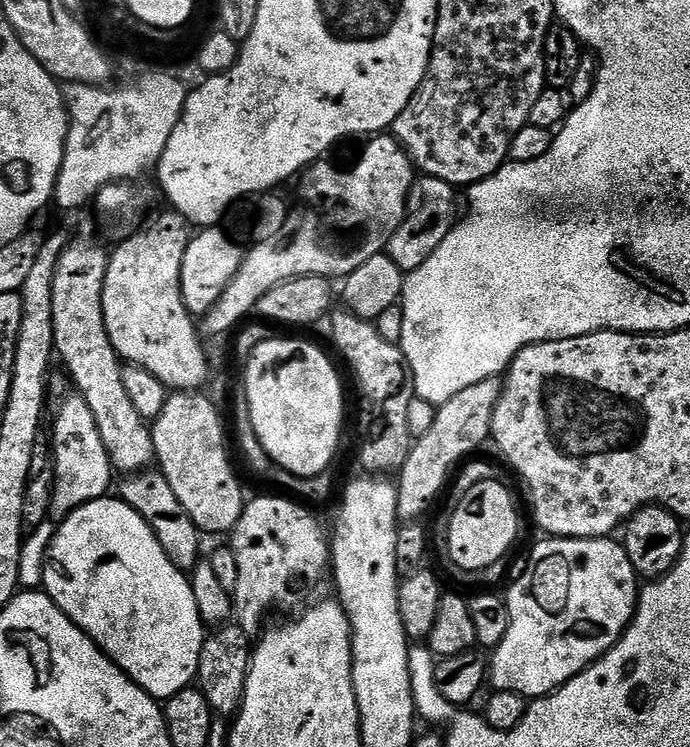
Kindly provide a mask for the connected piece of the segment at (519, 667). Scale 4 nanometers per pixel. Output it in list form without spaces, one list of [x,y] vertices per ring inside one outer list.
[[[562,536],[559,538],[540,538],[532,548],[532,553],[528,556],[528,565],[524,568],[524,573],[509,586],[506,591],[508,601],[508,629],[502,638],[502,642],[491,653],[490,663],[486,668],[486,676],[491,687],[497,692],[517,692],[525,698],[539,698],[548,696],[561,688],[568,680],[583,672],[588,665],[592,664],[597,657],[604,655],[608,649],[614,647],[617,640],[624,634],[624,629],[632,622],[632,615],[636,612],[636,602],[638,599],[638,577],[630,558],[626,554],[623,543],[616,538],[605,538],[595,536],[594,538],[574,538],[573,536]]]

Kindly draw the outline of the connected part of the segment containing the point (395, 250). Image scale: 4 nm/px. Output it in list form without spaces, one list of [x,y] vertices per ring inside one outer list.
[[[421,175],[413,179],[412,189],[408,191],[408,211],[404,221],[394,230],[388,240],[386,255],[392,259],[405,274],[418,270],[426,258],[440,245],[442,238],[452,229],[458,219],[456,212],[457,189],[433,176]]]

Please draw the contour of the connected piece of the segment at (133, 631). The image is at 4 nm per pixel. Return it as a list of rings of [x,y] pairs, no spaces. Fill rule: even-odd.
[[[101,498],[92,500],[89,504],[84,504],[76,508],[67,516],[59,521],[60,529],[56,532],[56,537],[52,540],[48,552],[52,555],[52,561],[44,568],[43,591],[48,593],[48,597],[58,605],[62,611],[74,621],[79,628],[94,641],[108,657],[123,670],[138,687],[146,690],[155,698],[157,702],[169,700],[174,694],[178,694],[183,688],[189,687],[195,681],[198,662],[202,654],[202,646],[206,639],[206,625],[204,620],[198,614],[198,602],[194,602],[194,590],[192,589],[191,579],[181,569],[166,558],[162,546],[158,546],[158,538],[150,530],[150,526],[142,517],[136,513],[130,505],[124,503],[119,498]]]

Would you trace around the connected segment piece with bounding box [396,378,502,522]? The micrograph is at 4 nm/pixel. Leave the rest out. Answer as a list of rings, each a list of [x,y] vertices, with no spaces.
[[[499,379],[474,382],[474,386],[458,390],[458,394],[450,398],[450,402],[437,407],[434,426],[430,426],[430,430],[426,430],[426,434],[413,443],[406,462],[398,469],[400,480],[398,479],[396,489],[396,510],[405,521],[412,522],[420,518],[427,510],[428,503],[443,490],[444,483],[447,480],[449,483],[453,469],[465,458],[471,457],[475,448],[482,447],[484,439],[489,439],[492,411],[501,391],[502,384]]]

